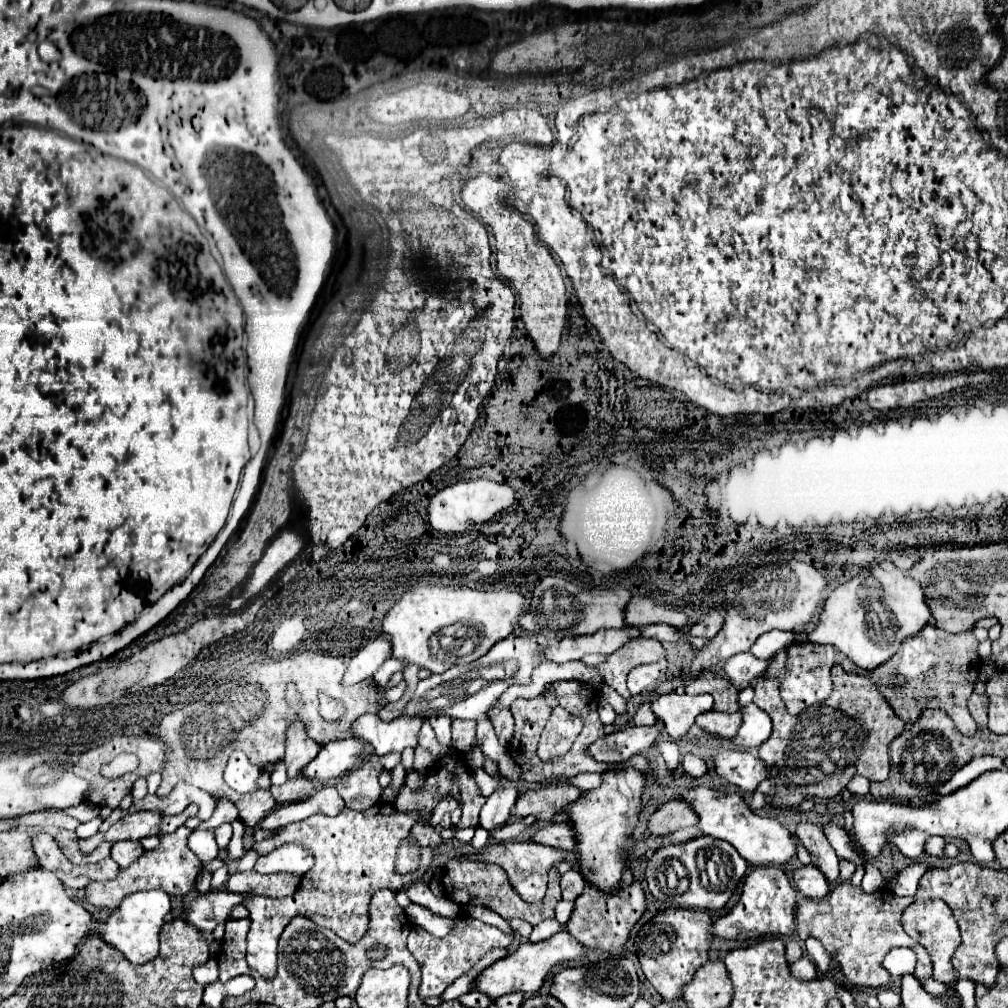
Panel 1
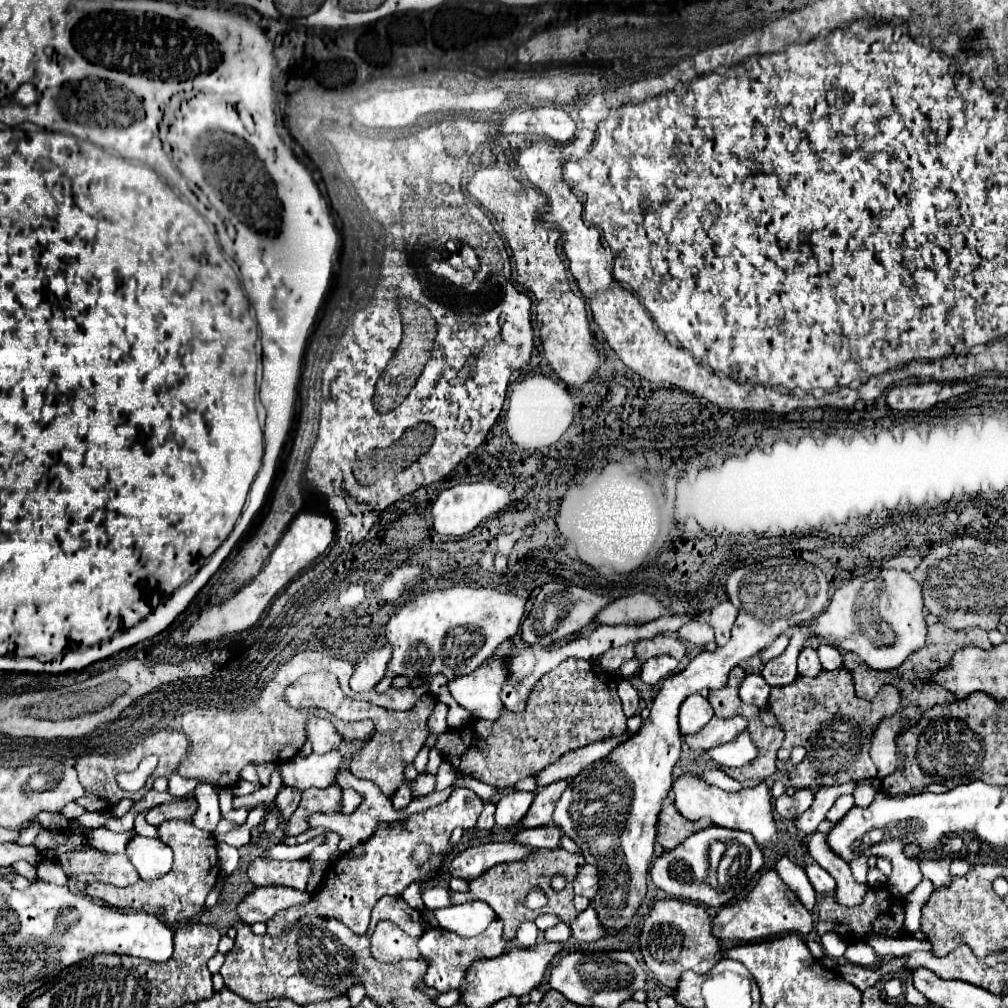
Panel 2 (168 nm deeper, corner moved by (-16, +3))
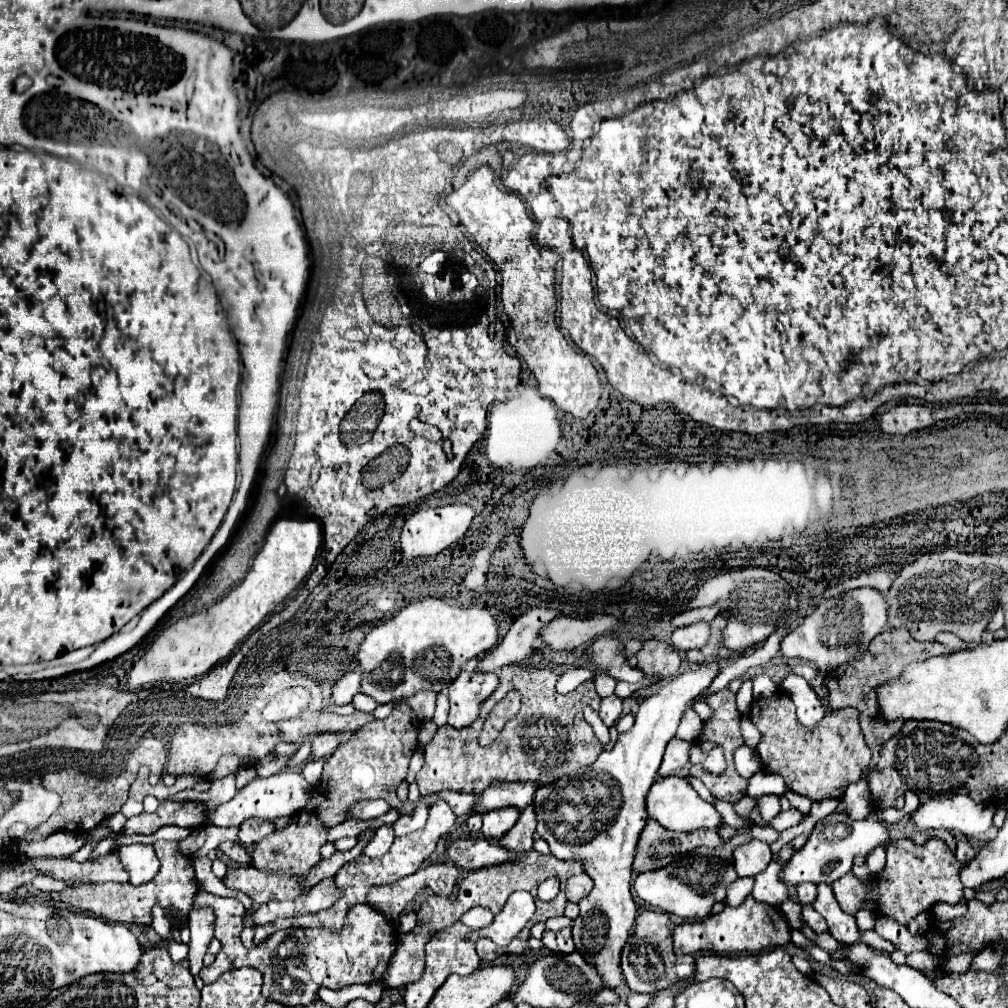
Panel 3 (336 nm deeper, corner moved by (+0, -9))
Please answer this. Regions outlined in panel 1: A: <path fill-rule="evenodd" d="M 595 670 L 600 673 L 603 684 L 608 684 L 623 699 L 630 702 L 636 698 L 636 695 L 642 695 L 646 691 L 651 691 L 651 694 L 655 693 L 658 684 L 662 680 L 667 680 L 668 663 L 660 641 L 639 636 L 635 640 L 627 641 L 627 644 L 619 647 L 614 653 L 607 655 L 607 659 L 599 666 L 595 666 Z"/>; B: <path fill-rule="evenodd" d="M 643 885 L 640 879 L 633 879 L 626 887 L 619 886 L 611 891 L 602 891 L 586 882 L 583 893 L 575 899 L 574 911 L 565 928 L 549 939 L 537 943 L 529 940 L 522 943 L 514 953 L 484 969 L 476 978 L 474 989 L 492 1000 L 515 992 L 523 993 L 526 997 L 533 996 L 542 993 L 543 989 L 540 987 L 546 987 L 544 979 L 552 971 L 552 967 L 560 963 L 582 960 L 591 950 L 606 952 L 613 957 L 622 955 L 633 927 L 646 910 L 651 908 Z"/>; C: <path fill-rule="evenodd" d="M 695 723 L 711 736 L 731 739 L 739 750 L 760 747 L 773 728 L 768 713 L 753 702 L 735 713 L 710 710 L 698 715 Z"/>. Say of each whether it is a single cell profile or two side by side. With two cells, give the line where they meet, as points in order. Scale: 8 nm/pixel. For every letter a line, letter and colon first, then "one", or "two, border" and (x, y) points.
A: two, border (665, 658), (646, 664), (639, 664), (627, 674), (626, 685), (632, 698)
B: two, border (564, 928), (577, 940), (588, 951)
C: two, border (741, 709), (742, 720), (737, 731), (730, 738)

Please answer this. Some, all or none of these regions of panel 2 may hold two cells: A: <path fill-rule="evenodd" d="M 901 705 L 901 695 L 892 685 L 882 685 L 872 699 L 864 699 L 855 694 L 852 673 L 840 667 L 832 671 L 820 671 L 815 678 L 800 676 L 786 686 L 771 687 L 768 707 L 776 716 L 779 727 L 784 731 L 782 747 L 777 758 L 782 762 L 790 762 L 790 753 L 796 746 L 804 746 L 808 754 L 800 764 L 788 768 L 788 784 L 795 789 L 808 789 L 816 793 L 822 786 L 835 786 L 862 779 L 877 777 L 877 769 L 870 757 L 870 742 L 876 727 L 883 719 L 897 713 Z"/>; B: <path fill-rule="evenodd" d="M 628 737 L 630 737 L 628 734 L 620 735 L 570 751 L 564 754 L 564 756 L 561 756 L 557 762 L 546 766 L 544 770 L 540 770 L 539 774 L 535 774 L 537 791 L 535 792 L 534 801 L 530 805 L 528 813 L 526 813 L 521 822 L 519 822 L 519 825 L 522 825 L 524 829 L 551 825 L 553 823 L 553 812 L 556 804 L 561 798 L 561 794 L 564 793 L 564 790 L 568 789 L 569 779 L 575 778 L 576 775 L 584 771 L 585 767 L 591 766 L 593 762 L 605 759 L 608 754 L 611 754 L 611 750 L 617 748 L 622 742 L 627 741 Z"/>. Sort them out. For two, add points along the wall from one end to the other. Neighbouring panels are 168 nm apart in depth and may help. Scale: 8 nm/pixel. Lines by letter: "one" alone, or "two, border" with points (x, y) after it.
A: one
B: two, border (568, 779), (553, 781), (537, 789)

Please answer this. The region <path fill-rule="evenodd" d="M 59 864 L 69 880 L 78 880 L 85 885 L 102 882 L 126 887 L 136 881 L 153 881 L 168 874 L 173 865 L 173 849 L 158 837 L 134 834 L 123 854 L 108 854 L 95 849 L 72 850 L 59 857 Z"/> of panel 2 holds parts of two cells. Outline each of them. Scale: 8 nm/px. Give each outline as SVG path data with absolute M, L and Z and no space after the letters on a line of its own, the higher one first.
M133 835L125 850L141 881L153 881L168 874L173 865L173 849L158 837Z
M95 849L72 850L59 857L59 864L69 880L78 880L85 885L102 882L126 887L141 881L126 853L108 854Z

